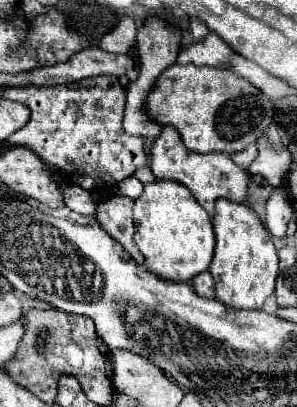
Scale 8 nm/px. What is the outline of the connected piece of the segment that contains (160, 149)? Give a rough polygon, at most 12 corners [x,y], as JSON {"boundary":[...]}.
{"boundary":[[176,128],[152,142],[156,178],[190,188],[212,216],[216,198],[244,202],[248,172],[228,154],[192,154]]}

